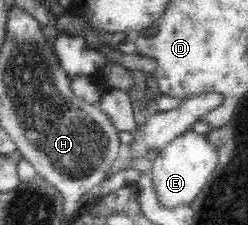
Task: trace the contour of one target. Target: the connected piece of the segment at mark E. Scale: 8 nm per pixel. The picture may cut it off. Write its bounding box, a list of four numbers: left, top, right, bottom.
[149,130,217,209]

